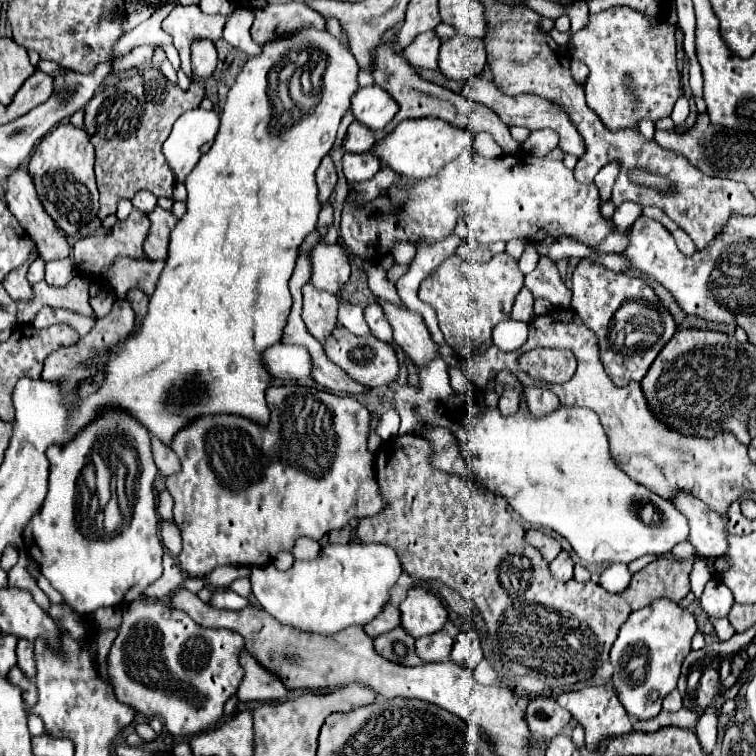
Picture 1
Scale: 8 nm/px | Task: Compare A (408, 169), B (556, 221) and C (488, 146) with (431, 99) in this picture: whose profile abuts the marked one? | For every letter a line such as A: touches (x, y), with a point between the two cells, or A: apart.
A: touches (433, 117)
B: touches (512, 153)
C: touches (492, 138)

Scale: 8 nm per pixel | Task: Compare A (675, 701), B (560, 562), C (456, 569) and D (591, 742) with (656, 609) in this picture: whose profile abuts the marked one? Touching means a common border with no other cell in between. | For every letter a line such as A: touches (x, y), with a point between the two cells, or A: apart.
A: touches (665, 697)
B: apart
C: touches (637, 610)
D: touches (620, 701)

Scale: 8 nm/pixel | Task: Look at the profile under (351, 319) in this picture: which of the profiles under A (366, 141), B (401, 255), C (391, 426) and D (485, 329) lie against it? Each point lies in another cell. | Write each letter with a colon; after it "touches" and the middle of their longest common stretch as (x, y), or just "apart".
A: apart
B: apart
C: apart
D: apart

